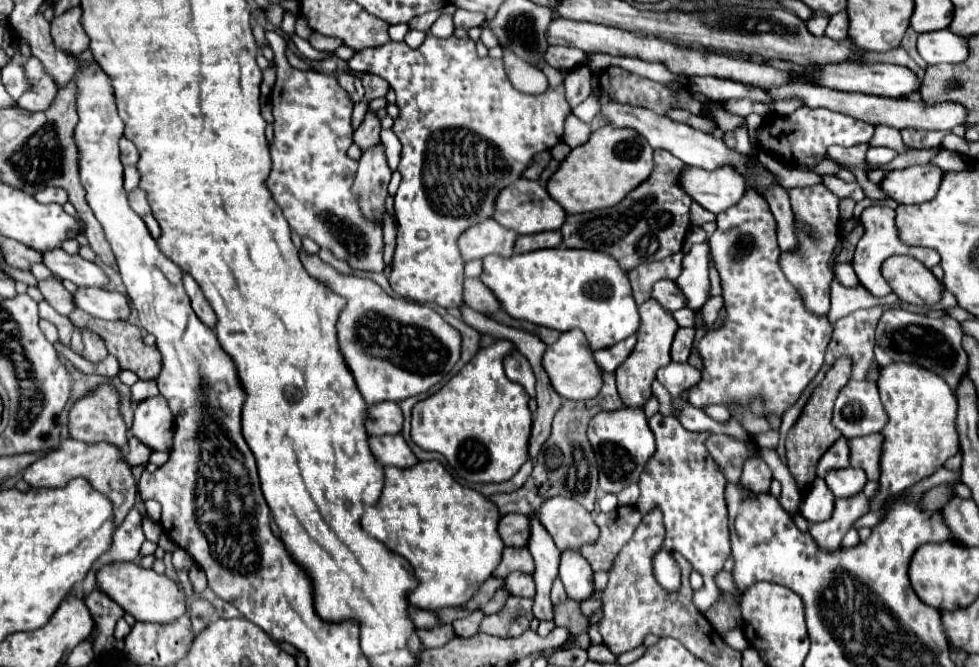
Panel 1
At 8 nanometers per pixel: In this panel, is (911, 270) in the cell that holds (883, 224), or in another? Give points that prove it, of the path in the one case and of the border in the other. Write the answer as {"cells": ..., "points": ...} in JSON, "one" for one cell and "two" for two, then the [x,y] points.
{"cells":"two","points":[[891,293],[890,285],[882,274],[883,263],[888,258],[892,256],[912,257],[930,269]]}

